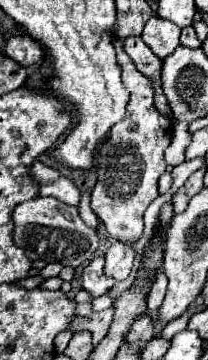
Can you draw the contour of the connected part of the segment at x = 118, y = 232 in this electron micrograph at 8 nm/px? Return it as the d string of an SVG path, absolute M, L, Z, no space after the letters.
M114 37L118 65L122 67L122 83L130 93L126 117L110 129L106 143L96 153L96 175L98 181L90 195L90 207L104 223L110 237L136 243L144 231L144 211L158 197L158 177L166 171L164 151L172 139L172 121L160 115L152 103L154 91L150 81L136 69L132 59L126 55L122 39Z

